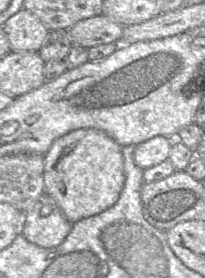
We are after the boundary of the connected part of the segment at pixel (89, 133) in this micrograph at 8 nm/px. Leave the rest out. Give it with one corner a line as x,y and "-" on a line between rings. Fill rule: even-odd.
83,128
71,131
57,138
44,155
44,192
56,201
72,224
113,206
124,183
122,147
100,130

